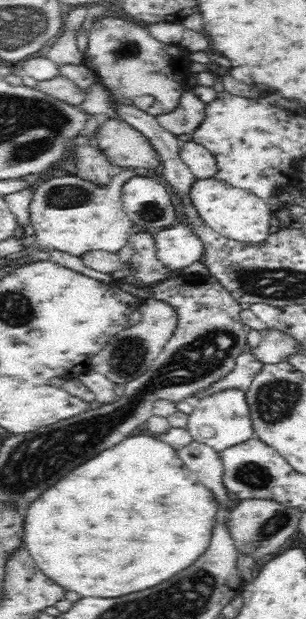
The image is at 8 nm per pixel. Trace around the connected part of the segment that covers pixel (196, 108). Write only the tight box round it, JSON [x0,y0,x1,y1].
[154,80,205,136]

